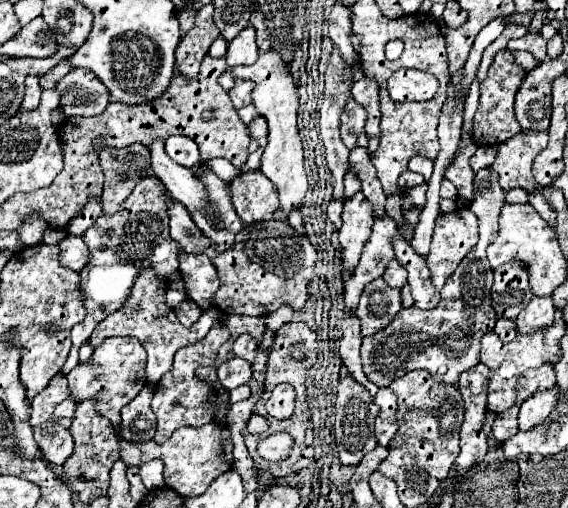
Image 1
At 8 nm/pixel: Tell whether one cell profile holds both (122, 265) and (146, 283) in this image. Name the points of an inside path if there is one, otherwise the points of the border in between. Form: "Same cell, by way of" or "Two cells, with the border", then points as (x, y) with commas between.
Two cells, with the border (117, 311), (130, 298), (136, 279), (142, 271), (145, 271), (147, 268), (154, 268), (156, 275), (160, 279), (168, 280)

